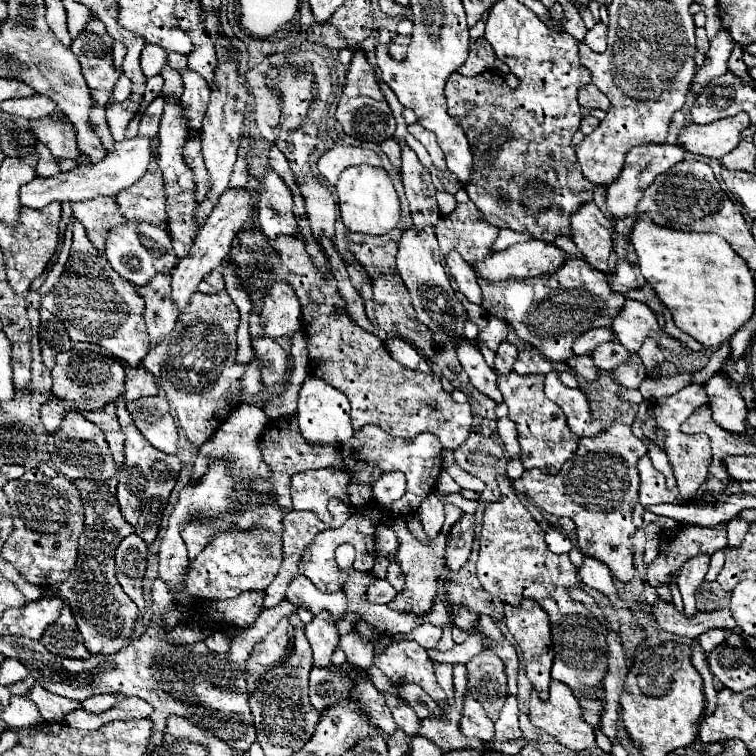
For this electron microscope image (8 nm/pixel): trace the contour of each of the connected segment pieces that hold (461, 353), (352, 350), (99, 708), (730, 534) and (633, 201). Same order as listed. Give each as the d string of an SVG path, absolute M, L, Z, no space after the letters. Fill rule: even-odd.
M463 341L463 345L459 345L459 349L457 349L457 357L459 357L463 369L467 371L471 383L475 385L475 389L479 389L483 395L491 397L495 403L501 403L503 397L497 389L497 373L485 363L479 347L469 341Z
M279 237L279 241L271 241L271 247L275 247L275 251L281 255L281 263L279 269L275 269L273 275L263 277L263 281L259 281L259 277L255 277L255 281L251 281L251 285L255 285L255 291L261 291L267 287L267 283L271 279L281 279L291 284L301 304L303 311L303 331L307 335L307 347L309 347L309 357L311 357L311 373L317 373L319 377L327 379L329 385L333 385L335 389L341 389L349 401L351 401L351 423L355 430L365 427L365 425L377 425L383 431L387 431L393 437L401 437L401 439L415 439L419 433L435 433L441 439L441 445L445 449L457 449L469 435L471 429L471 405L469 403L455 403L451 399L449 393L443 391L439 377L435 375L427 375L427 373L419 373L419 371L411 371L405 365L397 363L383 341L379 341L373 333L361 329L359 325L355 325L349 317L347 311L343 311L339 317L333 317L333 309L341 307L345 309L345 299L339 295L337 291L337 281L331 273L331 269L327 269L327 273L320 273L317 267L313 265L313 259L309 257L303 239L299 237ZM431 403L437 403L437 407L431 407ZM467 421L467 425L463 427L461 423Z
M93 695L81 701L81 709L89 713L103 713L103 711L109 711L119 699L121 695Z
M731 519L727 523L727 539L729 539L729 547L737 549L743 543L743 537L749 529L749 523L743 519Z
M643 143L643 145L635 145L625 159L623 171L621 175L607 187L607 195L605 195L605 205L609 209L609 213L613 215L613 219L625 219L629 215L637 215L637 203L643 195L643 191L651 185L651 181L659 175L669 171L675 163L683 161L685 149L679 145L669 145L669 143Z

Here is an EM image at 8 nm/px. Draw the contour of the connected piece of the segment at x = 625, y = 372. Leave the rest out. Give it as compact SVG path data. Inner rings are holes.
M635 353L635 361L631 361L631 365L623 365L619 369L613 369L613 375L615 375L617 383L623 387L639 387L645 377L645 369Z

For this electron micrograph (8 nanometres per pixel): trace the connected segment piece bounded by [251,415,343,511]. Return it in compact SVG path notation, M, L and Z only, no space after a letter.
M295 415L291 417L281 417L277 421L269 421L267 429L261 437L261 451L263 451L263 461L271 467L273 475L269 481L253 481L251 489L259 493L275 493L277 503L285 509L291 511L291 501L289 501L289 485L291 485L291 475L307 469L323 469L323 467L343 467L343 457L339 449L311 449L303 437L299 437L295 429Z

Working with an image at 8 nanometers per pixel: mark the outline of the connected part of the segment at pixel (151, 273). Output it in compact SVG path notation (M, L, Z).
M127 221L123 229L111 231L111 237L107 237L105 257L111 263L111 267L119 271L121 277L133 283L135 287L149 283L157 273L163 273L163 271L171 273L179 263L179 257L173 251L171 237L165 225L147 225L147 223L135 223L135 221Z

